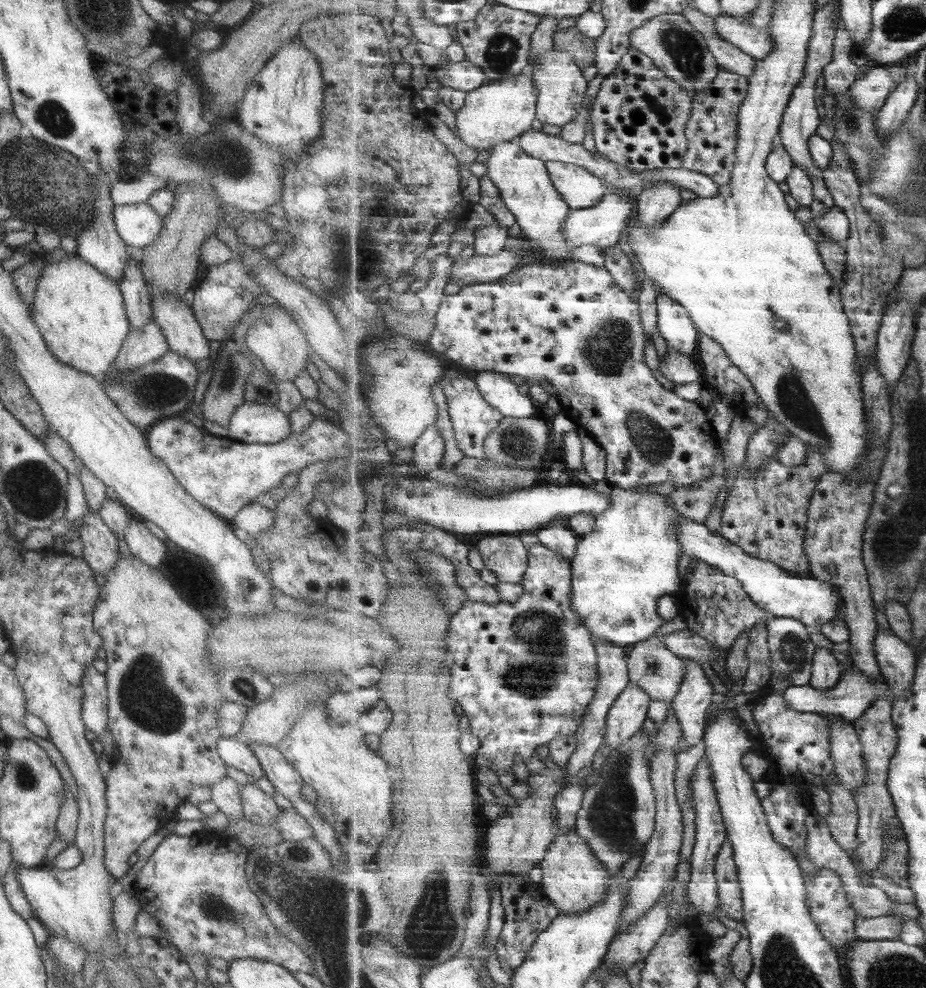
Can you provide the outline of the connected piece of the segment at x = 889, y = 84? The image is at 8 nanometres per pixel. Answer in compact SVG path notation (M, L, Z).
M871 66L865 74L857 76L848 92L857 108L876 116L896 87L889 66Z

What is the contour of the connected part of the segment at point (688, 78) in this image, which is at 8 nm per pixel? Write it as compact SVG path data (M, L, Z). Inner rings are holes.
M681 13L663 14L651 18L645 26L637 28L630 39L633 49L653 59L657 68L664 70L667 76L679 82L682 87L691 92L693 98L697 91L707 88L716 79L721 69L716 57L709 51L706 38Z

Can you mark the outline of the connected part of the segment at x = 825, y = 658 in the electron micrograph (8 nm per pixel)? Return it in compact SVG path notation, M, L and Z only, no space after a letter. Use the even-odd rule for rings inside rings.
M817 647L813 658L813 672L810 684L823 692L834 689L843 673L843 666L828 648Z

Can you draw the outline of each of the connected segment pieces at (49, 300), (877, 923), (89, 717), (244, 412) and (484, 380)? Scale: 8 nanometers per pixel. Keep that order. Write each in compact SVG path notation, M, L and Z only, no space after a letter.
M76 254L69 260L47 262L37 279L32 319L43 337L47 350L59 361L83 374L98 378L108 370L130 331L118 284L81 261Z
M883 915L877 918L857 917L856 936L861 941L898 940L902 927L901 917Z
M91 664L85 669L81 679L84 692L81 703L81 718L84 727L95 734L95 740L101 740L101 734L108 729L106 682L104 674L100 674Z
M243 401L228 418L227 436L245 444L273 444L289 436L288 415L276 405Z
M479 372L477 377L483 398L499 409L505 417L527 418L539 413L538 403L529 395L519 392L519 386L501 372Z

